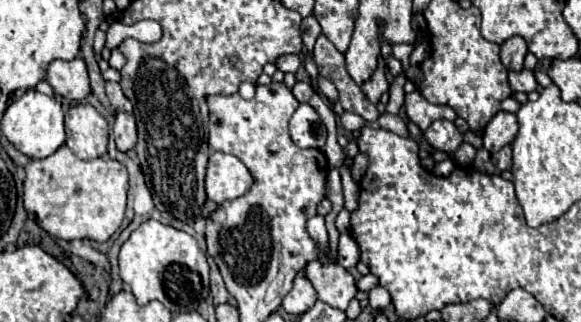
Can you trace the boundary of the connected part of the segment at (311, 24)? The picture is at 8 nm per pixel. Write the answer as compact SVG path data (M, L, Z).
M314 16L304 18L302 24L300 24L300 32L302 32L302 42L304 42L304 46L312 52L314 42L316 42L316 38L320 36L320 24L318 24L318 20L316 20Z

